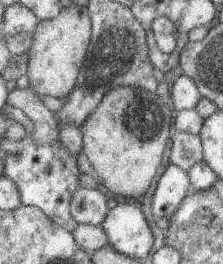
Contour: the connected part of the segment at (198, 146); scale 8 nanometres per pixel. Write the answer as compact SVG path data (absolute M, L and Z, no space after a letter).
M177 129L173 133L171 163L187 171L193 170L201 161L205 161L202 135L195 135Z

